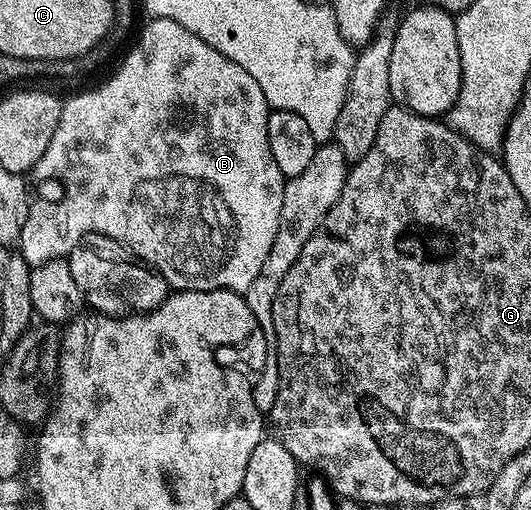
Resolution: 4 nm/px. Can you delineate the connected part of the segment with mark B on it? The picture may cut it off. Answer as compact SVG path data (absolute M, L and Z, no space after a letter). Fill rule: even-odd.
M160 17L146 23L148 25L140 31L135 46L124 55L123 62L116 67L115 74L108 81L101 82L96 89L87 89L84 93L63 101L61 123L57 123L57 131L53 131L53 139L49 139L49 147L45 147L45 155L41 155L33 170L39 181L60 181L63 195L57 201L36 200L26 210L19 226L17 251L27 260L28 265L44 265L46 261L66 258L71 248L79 244L87 234L99 233L119 242L144 265L156 269L172 290L228 289L234 293L246 294L249 283L253 283L253 279L257 279L257 271L261 271L261 263L265 263L265 255L269 255L269 247L273 247L273 239L277 239L285 184L284 175L274 162L267 138L269 106L265 91L257 87L257 79L253 79L249 71L237 67L233 59L225 59L225 55L209 47L205 39L197 39L193 31L185 31L181 23Z

